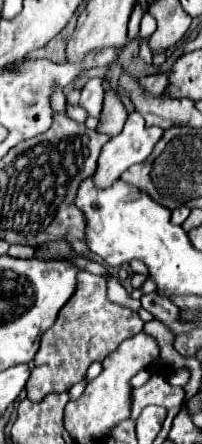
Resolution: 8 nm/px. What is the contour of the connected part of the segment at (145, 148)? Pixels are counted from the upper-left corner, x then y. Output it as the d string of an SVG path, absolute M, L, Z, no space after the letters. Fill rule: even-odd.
M133 111L127 117L123 131L103 145L97 171L93 175L95 185L109 187L121 177L127 167L143 163L143 159L147 159L161 135L163 129L147 127L145 119L137 111Z

